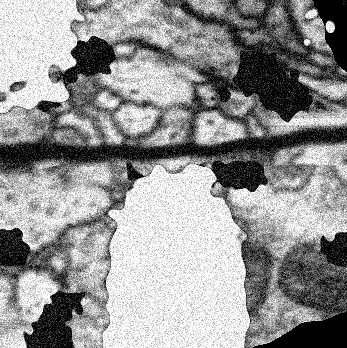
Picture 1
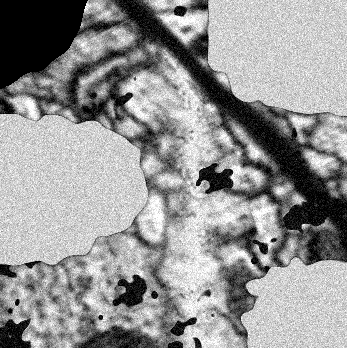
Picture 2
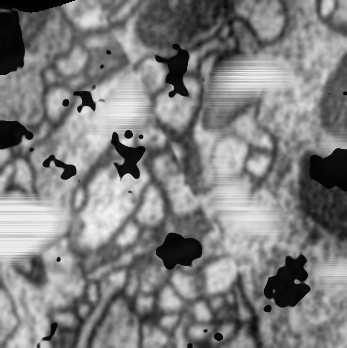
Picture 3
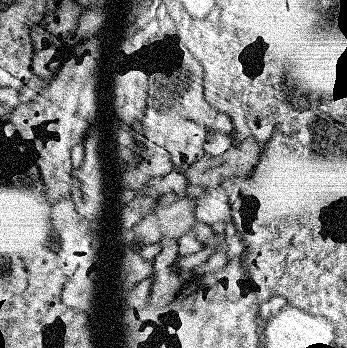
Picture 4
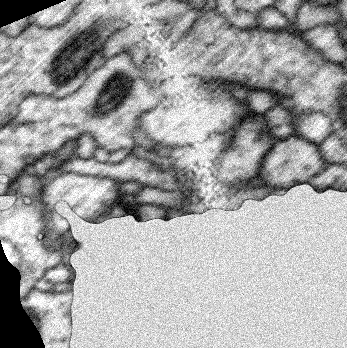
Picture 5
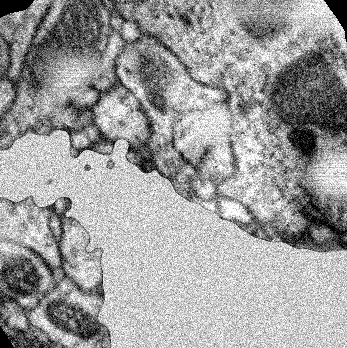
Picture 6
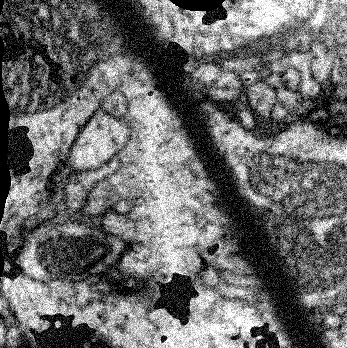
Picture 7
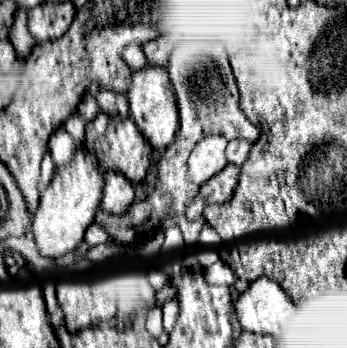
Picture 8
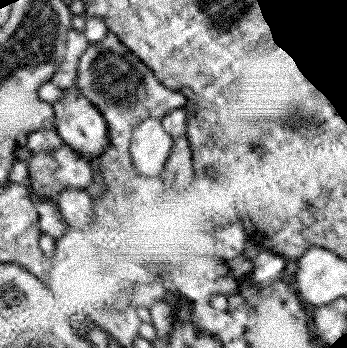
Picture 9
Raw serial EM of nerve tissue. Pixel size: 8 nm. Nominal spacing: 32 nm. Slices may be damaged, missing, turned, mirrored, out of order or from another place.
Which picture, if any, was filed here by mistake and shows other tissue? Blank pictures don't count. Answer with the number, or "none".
7

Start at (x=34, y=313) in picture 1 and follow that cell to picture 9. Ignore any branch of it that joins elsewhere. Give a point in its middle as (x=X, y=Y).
(x=323, y=276)

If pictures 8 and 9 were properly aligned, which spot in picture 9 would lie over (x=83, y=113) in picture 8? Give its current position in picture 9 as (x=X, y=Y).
(x=20, y=163)

